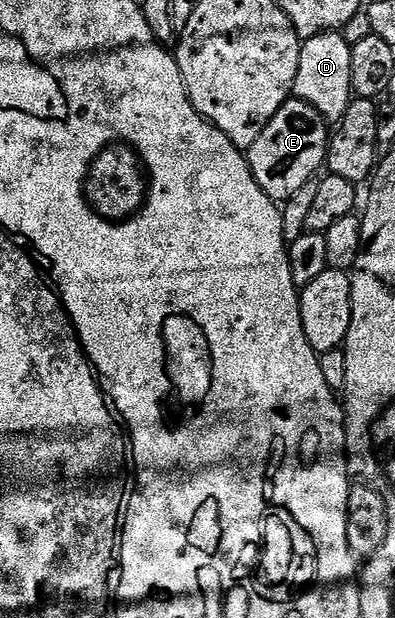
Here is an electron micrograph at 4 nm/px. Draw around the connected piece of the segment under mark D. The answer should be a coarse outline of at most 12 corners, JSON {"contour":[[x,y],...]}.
{"contour":[[342,31],[302,41],[293,89],[328,122],[353,99]]}

